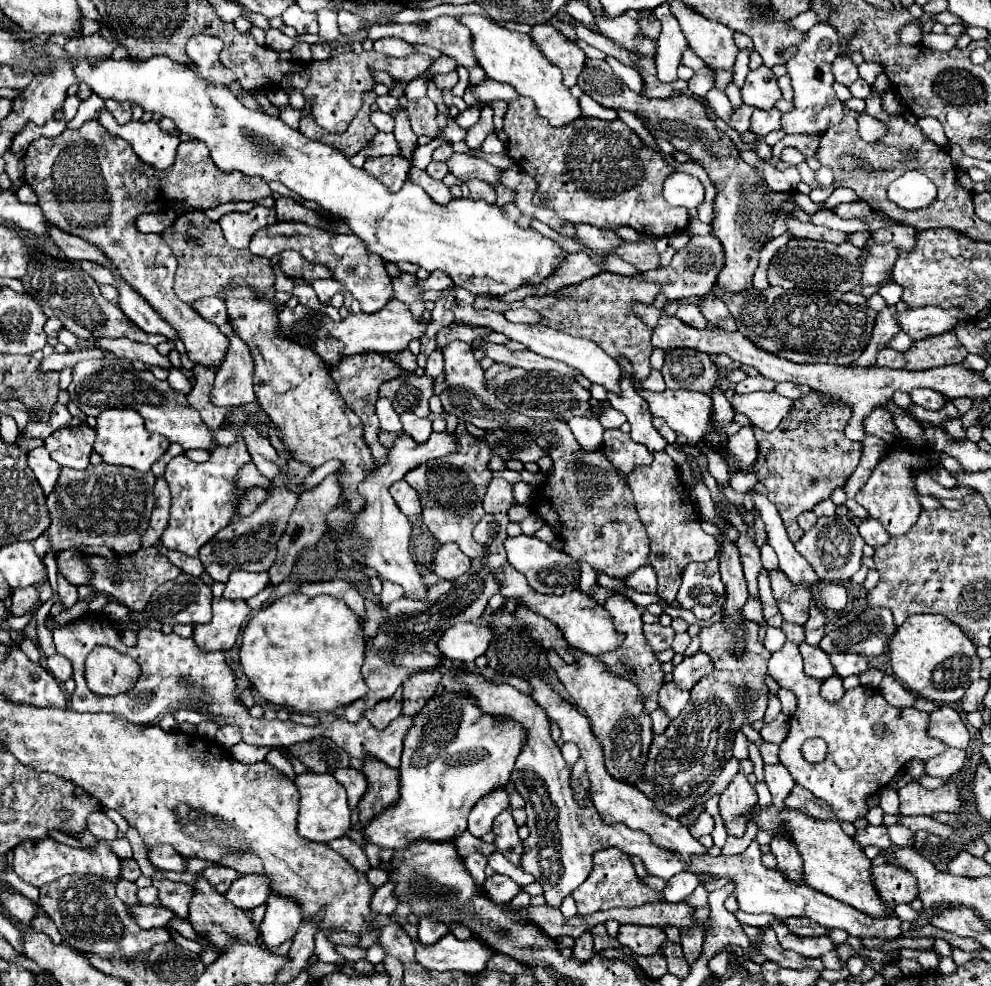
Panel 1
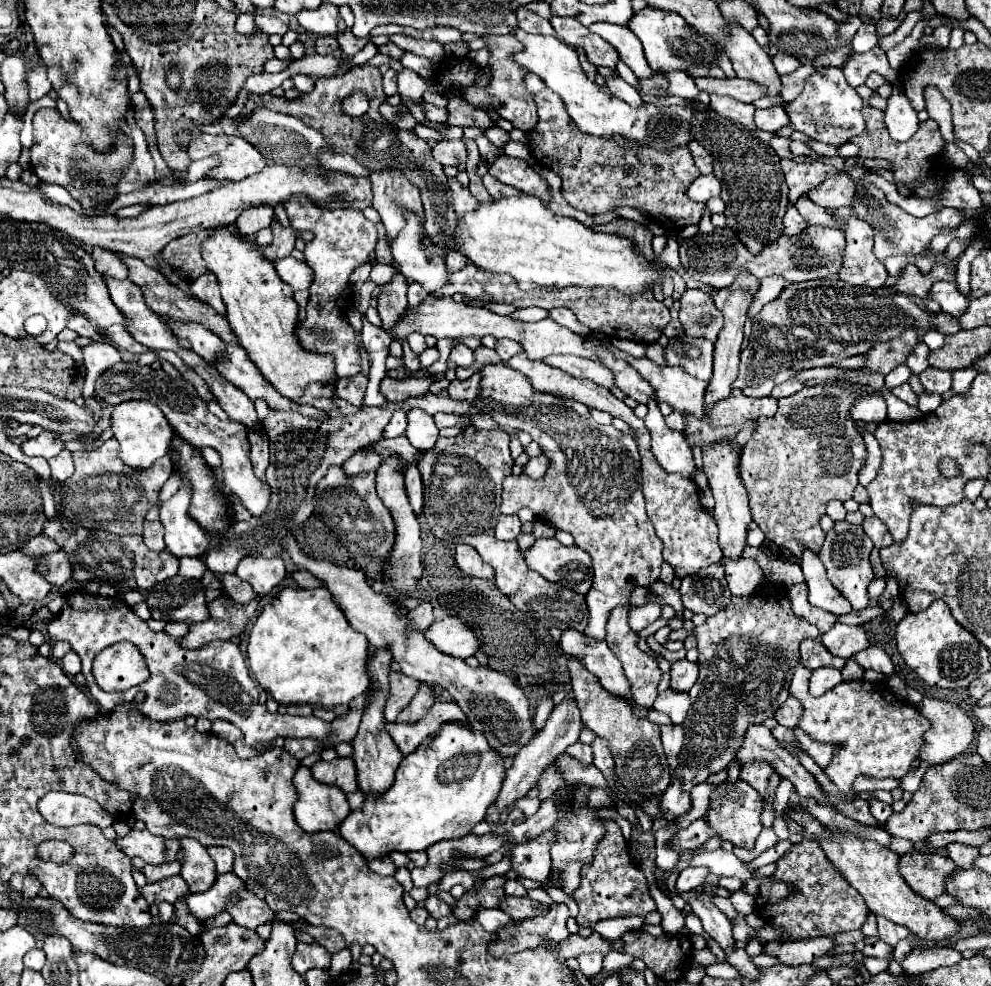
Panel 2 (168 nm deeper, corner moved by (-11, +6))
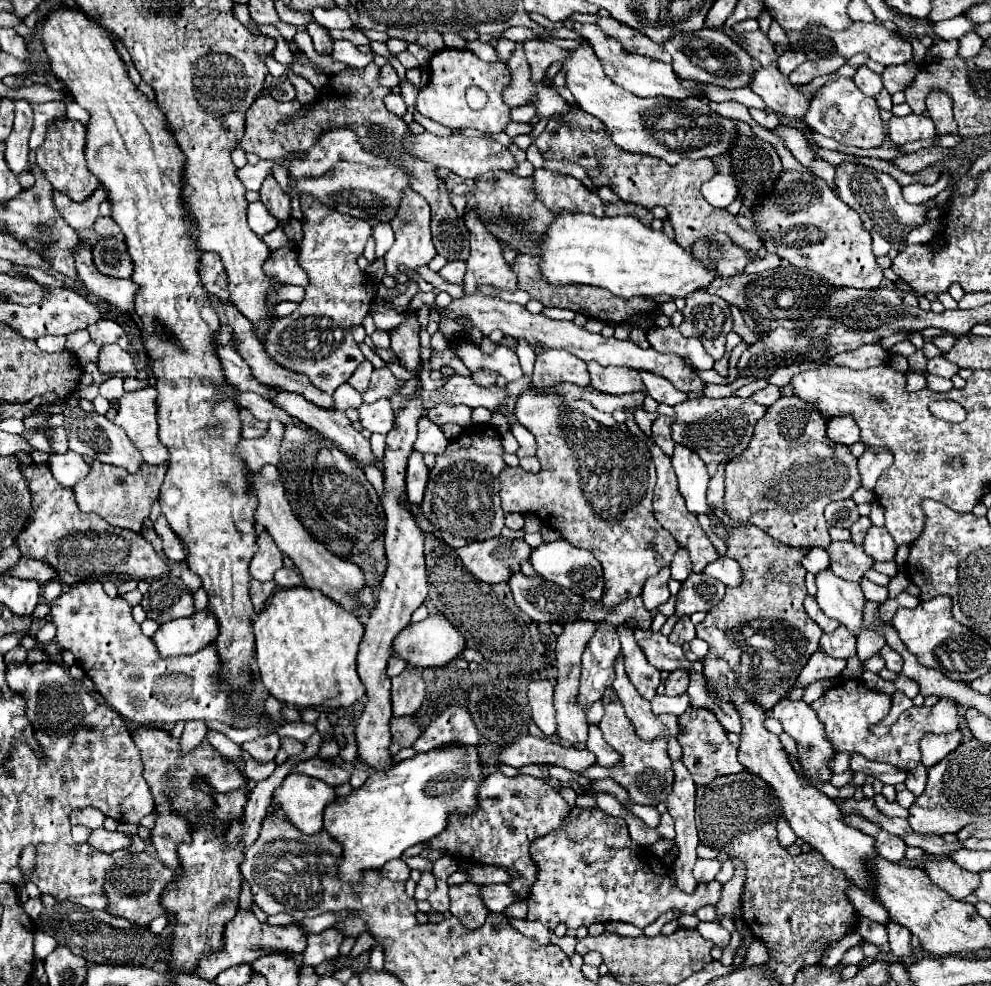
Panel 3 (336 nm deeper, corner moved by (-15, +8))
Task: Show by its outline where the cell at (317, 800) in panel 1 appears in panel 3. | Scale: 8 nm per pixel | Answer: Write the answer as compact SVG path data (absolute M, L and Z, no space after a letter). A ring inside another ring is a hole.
M297 773L287 775L271 797L271 805L281 807L285 819L307 835L323 829L323 809L331 801L335 801L331 785Z

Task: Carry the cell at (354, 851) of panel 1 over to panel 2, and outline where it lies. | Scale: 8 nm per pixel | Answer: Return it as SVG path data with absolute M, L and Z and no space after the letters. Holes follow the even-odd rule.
M389 857L371 859L371 861L367 861L367 865L369 865L371 871L375 871L375 873L379 873L379 875L393 875L395 869L397 869Z

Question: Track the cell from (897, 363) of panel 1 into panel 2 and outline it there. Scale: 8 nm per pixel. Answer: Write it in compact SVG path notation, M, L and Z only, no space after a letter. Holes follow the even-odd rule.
M919 341L919 343L915 345L915 349L909 353L905 365L907 365L915 375L919 375L921 371L927 369L927 355L929 355L927 345L925 345L923 341Z

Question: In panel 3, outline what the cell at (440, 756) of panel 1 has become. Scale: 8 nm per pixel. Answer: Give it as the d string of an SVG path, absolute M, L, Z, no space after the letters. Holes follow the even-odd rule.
M451 745L451 749L433 749L419 753L393 765L387 771L369 771L369 779L363 787L353 789L347 797L337 797L325 807L323 829L343 845L343 857L339 861L339 877L345 883L359 883L363 871L381 869L387 861L403 855L405 849L425 843L439 835L447 827L449 813L471 813L475 809L475 789L483 779L477 749L463 749L461 745Z

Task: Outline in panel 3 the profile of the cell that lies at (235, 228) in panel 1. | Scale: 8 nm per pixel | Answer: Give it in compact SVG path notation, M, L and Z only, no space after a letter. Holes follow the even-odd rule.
M255 201L255 203L249 203L249 211L247 211L247 217L249 217L249 227L259 235L267 235L269 231L273 231L279 223L277 219L265 209L265 205L261 201Z

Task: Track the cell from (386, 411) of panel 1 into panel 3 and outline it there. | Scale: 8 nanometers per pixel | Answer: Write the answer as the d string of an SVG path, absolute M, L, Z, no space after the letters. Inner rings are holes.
M379 399L371 405L363 403L359 409L359 421L363 429L371 433L389 433L393 425L393 407L389 399Z

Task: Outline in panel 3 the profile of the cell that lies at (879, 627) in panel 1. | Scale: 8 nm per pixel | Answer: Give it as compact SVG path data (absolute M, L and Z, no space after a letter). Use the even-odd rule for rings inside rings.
M839 627L835 633L831 635L823 635L821 637L821 649L831 655L831 657L839 657L839 659L849 659L855 655L855 637L851 637L847 627Z

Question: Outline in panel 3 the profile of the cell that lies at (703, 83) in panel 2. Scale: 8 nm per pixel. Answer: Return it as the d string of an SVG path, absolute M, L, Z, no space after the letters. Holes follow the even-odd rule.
M575 23L575 25L573 25L573 31L579 33L583 39L587 39L587 41L591 43L591 47L595 49L595 53L597 53L599 59L603 61L605 73L607 73L617 85L623 85L627 91L631 91L631 93L635 93L635 95L639 95L639 97L663 95L663 97L671 97L671 99L683 99L683 97L703 95L703 93L697 91L697 89L685 89L685 87L681 87L671 65L661 63L661 61L653 61L653 59L649 59L649 57L641 57L641 55L635 55L635 53L627 53L627 51L623 49L623 45L621 45L617 39L605 35L597 25Z

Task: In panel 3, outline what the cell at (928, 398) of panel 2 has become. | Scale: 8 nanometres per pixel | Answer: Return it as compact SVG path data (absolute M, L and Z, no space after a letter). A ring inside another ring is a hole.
M927 375L929 379L929 389L931 391L949 391L953 387L953 383L949 379L943 379L943 377L935 377L935 375Z

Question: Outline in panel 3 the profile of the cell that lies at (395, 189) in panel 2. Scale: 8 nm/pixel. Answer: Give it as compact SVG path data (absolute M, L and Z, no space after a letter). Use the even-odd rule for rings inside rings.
M407 189L407 193L403 193L403 205L399 207L397 217L391 221L391 227L395 231L395 243L389 249L389 253L385 255L385 265L387 265L389 277L395 279L401 273L399 265L405 265L409 271L415 271L417 267L427 265L437 255L433 241L431 241L431 233L429 233L429 221L431 221L429 203L415 191Z

